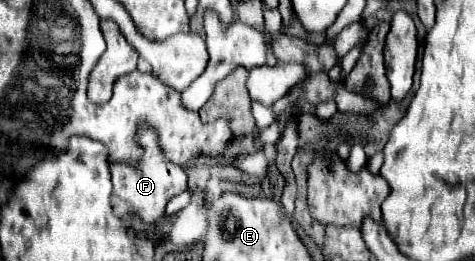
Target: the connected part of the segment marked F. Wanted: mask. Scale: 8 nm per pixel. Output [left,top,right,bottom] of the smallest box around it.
[112,129,186,223]

